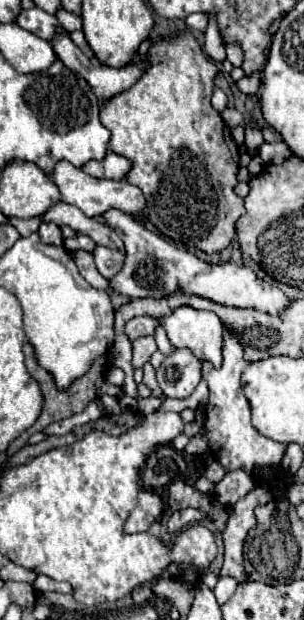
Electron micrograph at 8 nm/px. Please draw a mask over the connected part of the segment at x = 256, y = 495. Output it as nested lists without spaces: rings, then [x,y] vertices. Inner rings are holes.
[[[255,487],[249,491],[241,501],[237,501],[231,507],[231,515],[227,521],[227,527],[223,531],[223,543],[225,543],[225,563],[221,569],[221,575],[235,577],[239,583],[245,581],[243,573],[243,545],[249,529],[255,525],[255,513],[253,509],[257,505],[265,505],[273,499],[273,493],[269,487]]]

